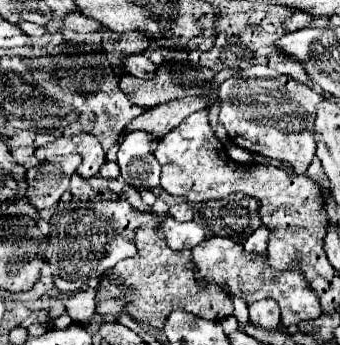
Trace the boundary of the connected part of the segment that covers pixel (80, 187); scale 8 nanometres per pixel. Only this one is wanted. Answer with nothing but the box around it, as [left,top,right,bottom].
[69,174,93,200]

